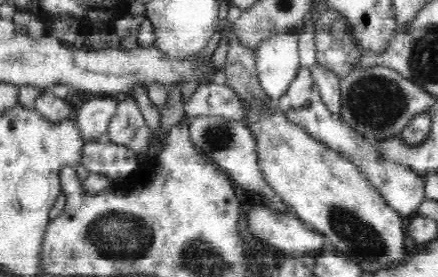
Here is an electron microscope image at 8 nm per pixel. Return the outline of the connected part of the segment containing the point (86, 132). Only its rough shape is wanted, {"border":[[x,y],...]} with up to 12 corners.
{"border":[[93,98],[75,122],[85,143],[100,141],[117,106],[115,98]]}

